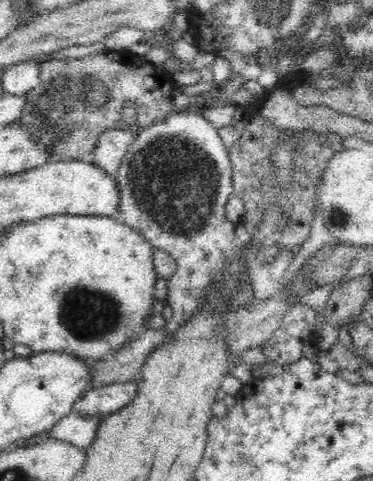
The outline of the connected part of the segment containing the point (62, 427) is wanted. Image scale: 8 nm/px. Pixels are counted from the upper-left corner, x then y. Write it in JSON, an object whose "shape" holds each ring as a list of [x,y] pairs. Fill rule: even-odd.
{"shape":[[[72,412],[49,430],[48,438],[69,442],[87,450],[87,447],[95,441],[95,431],[100,421],[101,417],[87,417]]]}

